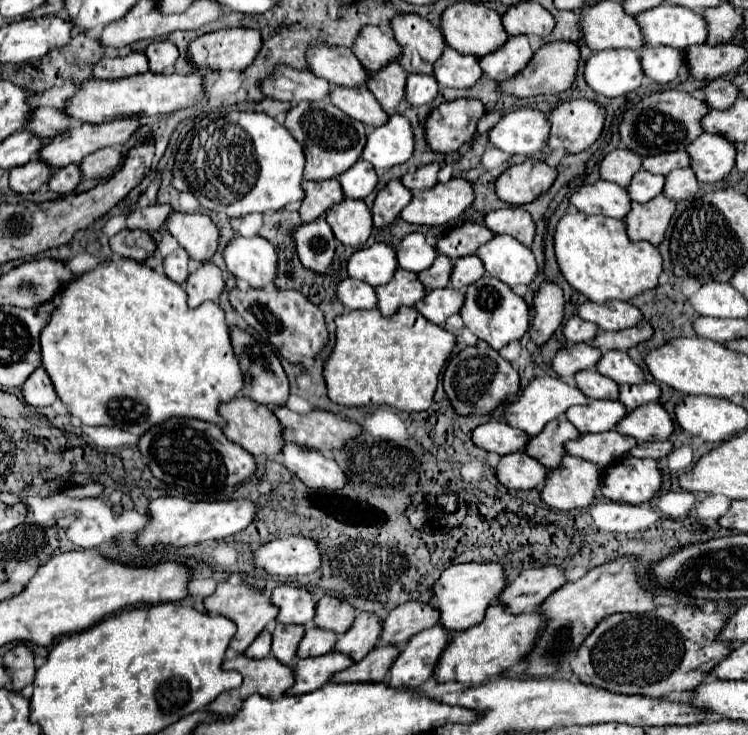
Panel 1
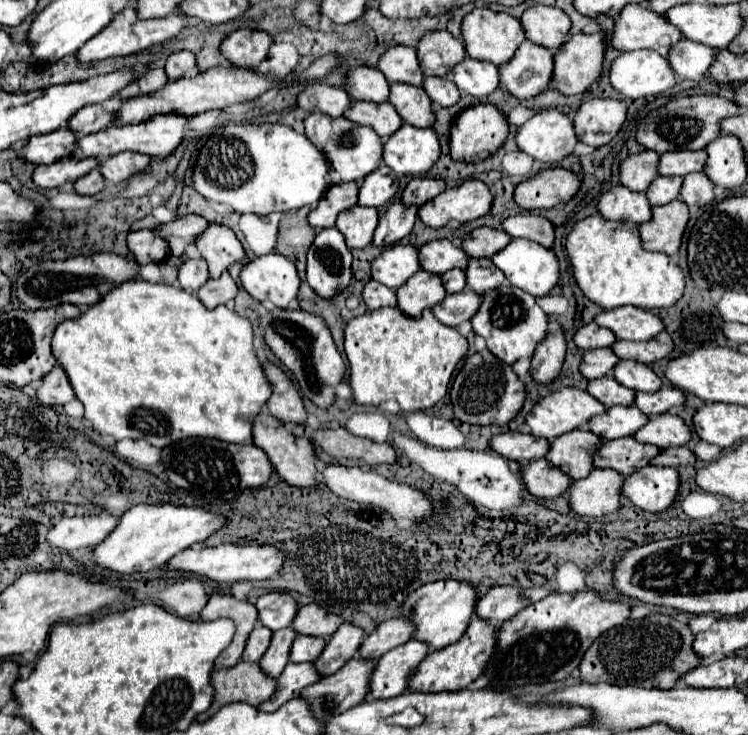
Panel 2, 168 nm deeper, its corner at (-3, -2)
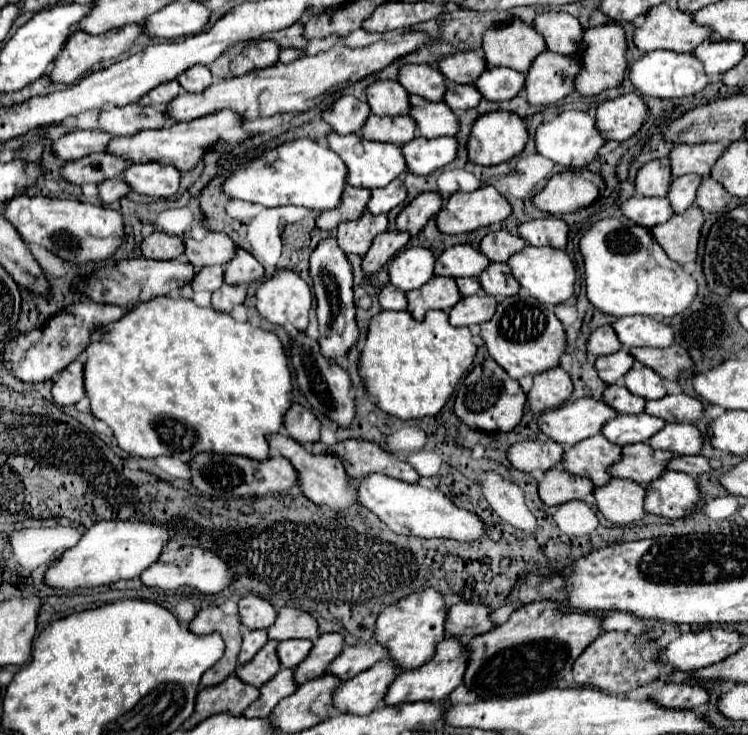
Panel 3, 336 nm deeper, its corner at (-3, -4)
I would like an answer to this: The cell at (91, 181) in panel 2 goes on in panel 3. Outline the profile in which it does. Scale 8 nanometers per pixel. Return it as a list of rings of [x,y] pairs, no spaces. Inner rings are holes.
[[[116,177],[116,179],[108,179],[108,181],[102,181],[98,185],[100,189],[100,199],[110,205],[122,197],[126,197],[130,193],[130,187],[126,187],[126,181],[122,177]]]

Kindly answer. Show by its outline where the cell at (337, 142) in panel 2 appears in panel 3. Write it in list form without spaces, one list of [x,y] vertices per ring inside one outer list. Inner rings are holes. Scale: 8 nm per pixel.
[[[332,133],[328,137],[328,145],[342,157],[342,161],[348,167],[348,181],[354,187],[364,187],[364,189],[376,189],[376,187],[386,187],[392,179],[400,177],[400,173],[406,173],[406,161],[402,159],[402,149],[394,143],[374,143],[360,139],[356,133],[352,135],[338,135]]]

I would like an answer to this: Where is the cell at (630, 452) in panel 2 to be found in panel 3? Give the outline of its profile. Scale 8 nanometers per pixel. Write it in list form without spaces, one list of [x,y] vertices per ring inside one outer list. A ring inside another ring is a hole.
[[[648,443],[626,445],[622,447],[622,461],[614,463],[610,473],[612,477],[630,479],[646,487],[666,471],[666,465],[672,457],[674,455],[670,451],[656,451]]]

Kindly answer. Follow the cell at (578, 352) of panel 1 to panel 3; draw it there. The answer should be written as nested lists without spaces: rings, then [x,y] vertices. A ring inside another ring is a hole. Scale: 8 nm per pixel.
[[[620,349],[612,355],[598,357],[596,359],[596,369],[598,369],[600,379],[606,381],[608,385],[612,385],[612,383],[618,383],[632,369],[634,363],[636,363],[636,359],[630,355],[630,351]]]

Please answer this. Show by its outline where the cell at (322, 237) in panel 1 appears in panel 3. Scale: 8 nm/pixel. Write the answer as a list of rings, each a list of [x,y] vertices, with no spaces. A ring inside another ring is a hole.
[[[328,237],[320,241],[320,245],[314,249],[310,257],[310,275],[314,281],[314,293],[316,293],[316,311],[318,311],[318,325],[320,325],[320,351],[326,355],[326,359],[340,361],[346,357],[350,347],[358,341],[360,329],[356,325],[356,309],[352,299],[352,267],[348,257],[340,251],[334,237]]]

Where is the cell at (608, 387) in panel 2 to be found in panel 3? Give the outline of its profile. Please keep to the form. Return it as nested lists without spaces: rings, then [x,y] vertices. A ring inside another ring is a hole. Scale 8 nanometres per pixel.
[[[608,385],[608,389],[604,391],[604,401],[618,413],[632,413],[632,415],[642,413],[644,405],[646,405],[646,401],[642,397],[630,393],[622,385]]]

